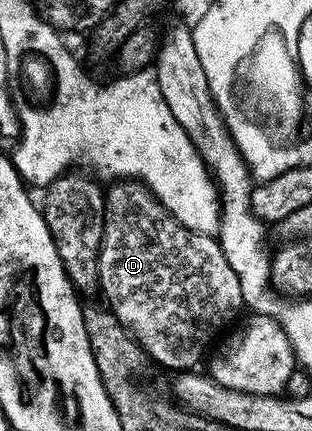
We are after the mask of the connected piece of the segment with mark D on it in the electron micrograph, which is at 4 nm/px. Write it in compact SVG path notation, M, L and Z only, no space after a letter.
M118 180L111 186L114 187L112 187L111 190L107 189L105 191L106 223L104 224L104 236L102 237L100 260L98 261L98 284L100 287L100 294L103 294L103 296L106 297L103 298L105 305L110 307L110 311L112 311L120 320L120 324L126 326L130 335L140 343L143 350L150 355L151 359L153 359L157 365L159 362L160 365L167 366L167 368L170 369L170 372L193 371L195 367L197 367L194 365L196 365L202 357L202 361L207 357L208 351L215 345L219 335L221 335L231 324L239 321L238 313L240 313L241 310L244 310L242 293L240 292L240 280L236 276L236 272L232 272L232 264L228 264L228 260L222 251L222 245L218 242L217 237L209 234L197 234L196 232L192 232L188 228L181 226L181 224L177 222L177 220L175 220L160 203L158 203L158 200L154 197L152 191L137 180Z

